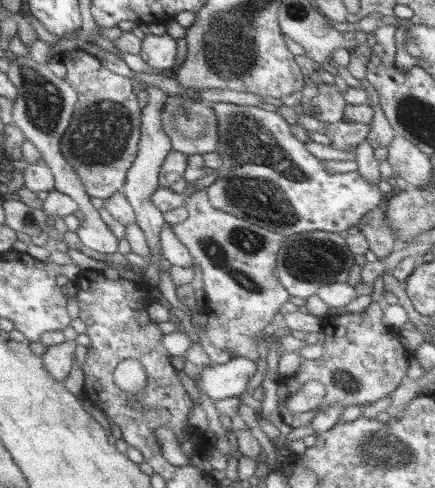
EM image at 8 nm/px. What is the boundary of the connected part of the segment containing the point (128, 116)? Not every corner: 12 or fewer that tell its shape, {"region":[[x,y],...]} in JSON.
{"region":[[63,51],[77,92],[60,152],[86,194],[124,187],[142,110],[134,82]]}

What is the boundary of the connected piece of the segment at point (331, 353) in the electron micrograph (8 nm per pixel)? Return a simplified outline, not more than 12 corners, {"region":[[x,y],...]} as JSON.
{"region":[[384,305],[321,319],[323,353],[284,382],[309,380],[323,404],[295,413],[310,424],[330,405],[390,397],[414,358],[383,321]]}

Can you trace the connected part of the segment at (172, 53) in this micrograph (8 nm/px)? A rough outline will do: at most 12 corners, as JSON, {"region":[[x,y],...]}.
{"region":[[145,35],[140,59],[168,70],[176,60],[176,39]]}

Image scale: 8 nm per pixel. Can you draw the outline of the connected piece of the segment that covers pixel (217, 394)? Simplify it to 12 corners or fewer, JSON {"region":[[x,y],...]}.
{"region":[[231,357],[200,369],[199,394],[214,402],[244,393],[256,361]]}

